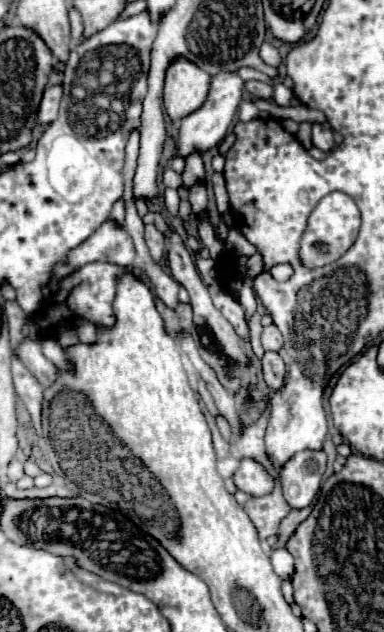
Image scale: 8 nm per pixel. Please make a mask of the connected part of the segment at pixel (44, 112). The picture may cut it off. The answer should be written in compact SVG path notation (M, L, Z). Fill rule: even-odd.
M62 85L46 87L40 109L38 109L38 121L40 123L52 123L58 115L58 105L62 99Z

